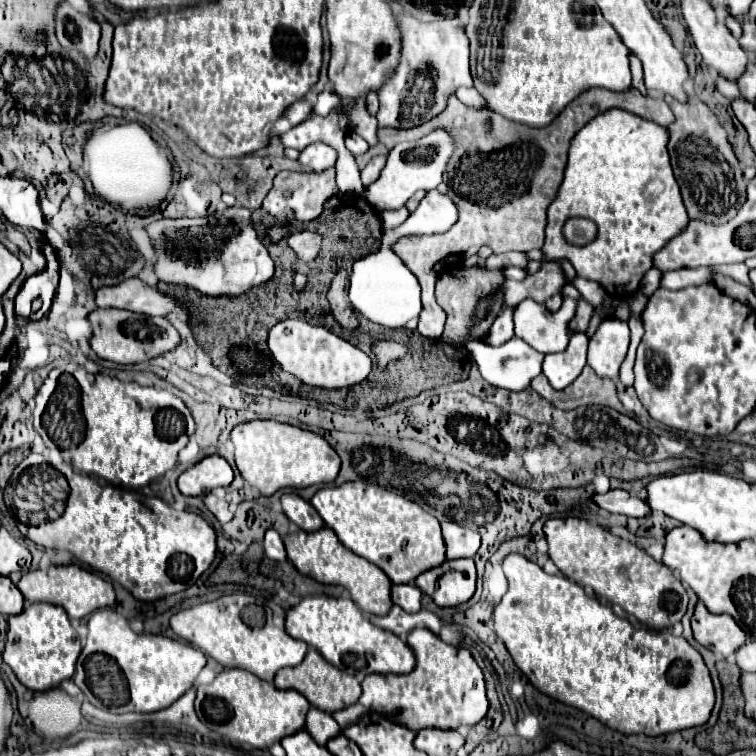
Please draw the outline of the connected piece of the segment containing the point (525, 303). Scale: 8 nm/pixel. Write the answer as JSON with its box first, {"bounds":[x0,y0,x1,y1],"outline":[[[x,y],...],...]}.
{"bounds":[514,297,577,354],"outline":[[[565,297],[558,312],[550,312],[544,304],[526,298],[516,306],[514,312],[514,332],[526,344],[542,354],[564,352],[570,340],[568,322],[572,320],[577,301]]]}

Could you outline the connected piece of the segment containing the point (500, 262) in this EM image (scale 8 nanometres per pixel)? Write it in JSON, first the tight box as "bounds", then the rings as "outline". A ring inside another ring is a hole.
{"bounds":[486,252,528,268],"outline":[[[506,252],[506,254],[492,254],[486,260],[486,268],[508,268],[508,266],[520,266],[526,268],[528,254],[526,252]]]}

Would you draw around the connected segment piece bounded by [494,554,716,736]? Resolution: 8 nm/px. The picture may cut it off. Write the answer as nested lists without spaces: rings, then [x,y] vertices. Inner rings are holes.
[[[508,554],[502,566],[510,588],[494,608],[496,634],[504,640],[514,664],[518,668],[522,664],[520,670],[542,694],[574,706],[622,734],[662,736],[708,722],[716,702],[714,686],[700,652],[684,638],[632,626],[630,620],[616,616],[608,606],[586,596],[584,588],[572,580],[550,576],[538,564],[520,554]]]

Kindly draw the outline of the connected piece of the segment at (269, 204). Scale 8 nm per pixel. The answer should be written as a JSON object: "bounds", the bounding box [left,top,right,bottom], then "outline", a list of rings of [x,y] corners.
{"bounds":[262,168,338,220],"outline":[[[330,168],[328,172],[290,172],[290,170],[284,170],[284,172],[278,172],[276,178],[274,178],[274,186],[272,190],[268,192],[268,196],[264,198],[262,202],[262,208],[270,214],[278,214],[278,212],[284,212],[286,208],[292,210],[294,216],[298,216],[298,220],[314,220],[322,214],[322,206],[324,202],[338,192],[336,188],[336,182],[334,182],[334,176],[336,176],[336,170]]]}

